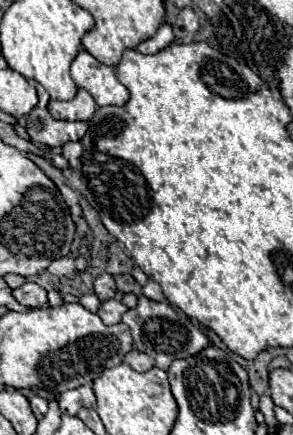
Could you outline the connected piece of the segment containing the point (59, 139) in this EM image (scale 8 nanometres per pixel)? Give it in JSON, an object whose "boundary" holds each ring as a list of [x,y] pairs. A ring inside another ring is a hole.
{"boundary":[[[34,107],[18,123],[26,127],[32,143],[38,143],[44,147],[62,147],[68,141],[80,141],[80,137],[84,137],[84,133],[88,131],[88,123],[58,121],[58,119],[52,119],[48,109],[40,109],[40,107]]]}

